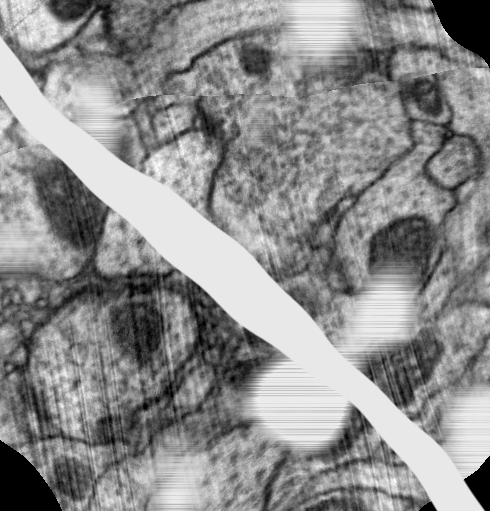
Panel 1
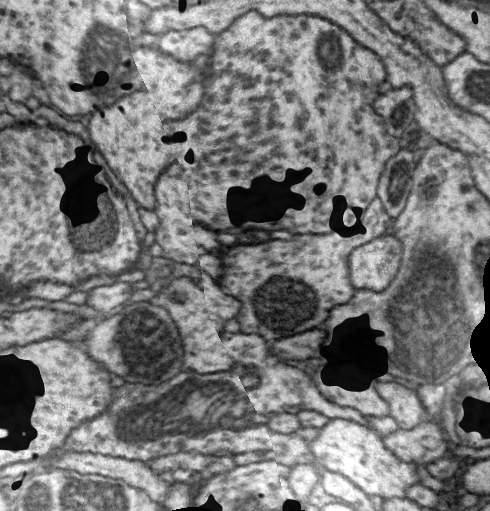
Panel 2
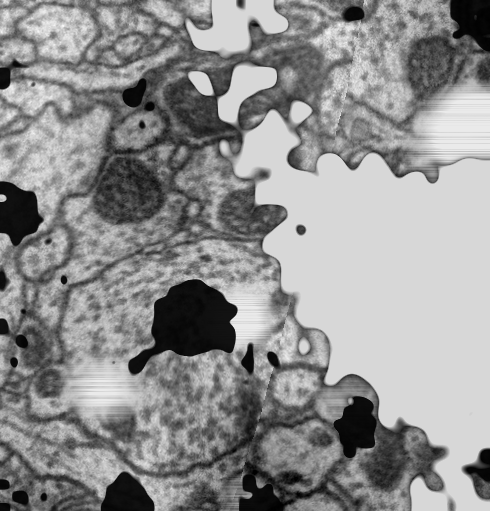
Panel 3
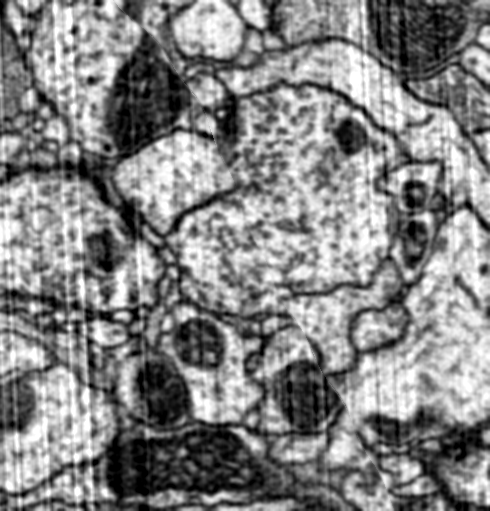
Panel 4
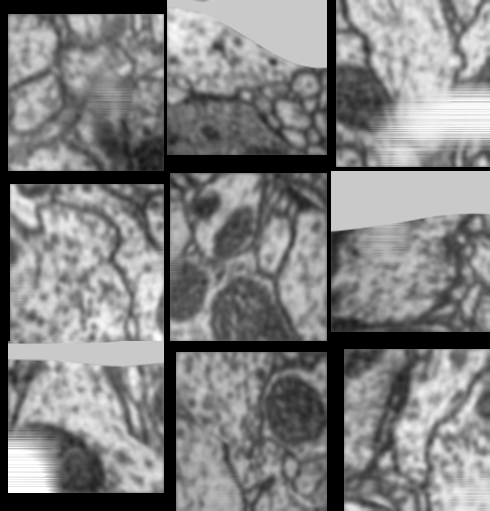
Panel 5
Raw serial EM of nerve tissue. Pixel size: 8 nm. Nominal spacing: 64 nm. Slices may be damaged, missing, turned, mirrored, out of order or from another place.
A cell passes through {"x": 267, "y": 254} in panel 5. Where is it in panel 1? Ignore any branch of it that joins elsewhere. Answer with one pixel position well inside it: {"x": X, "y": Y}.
{"x": 180, "y": 118}

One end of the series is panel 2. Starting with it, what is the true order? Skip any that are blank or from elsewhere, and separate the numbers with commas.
2, 1, 4, 3, 5

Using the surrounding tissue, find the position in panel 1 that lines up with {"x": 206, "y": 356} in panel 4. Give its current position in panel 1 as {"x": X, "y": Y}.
{"x": 317, "y": 310}

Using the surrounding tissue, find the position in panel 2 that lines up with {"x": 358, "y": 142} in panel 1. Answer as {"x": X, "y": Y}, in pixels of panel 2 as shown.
{"x": 333, "y": 190}

